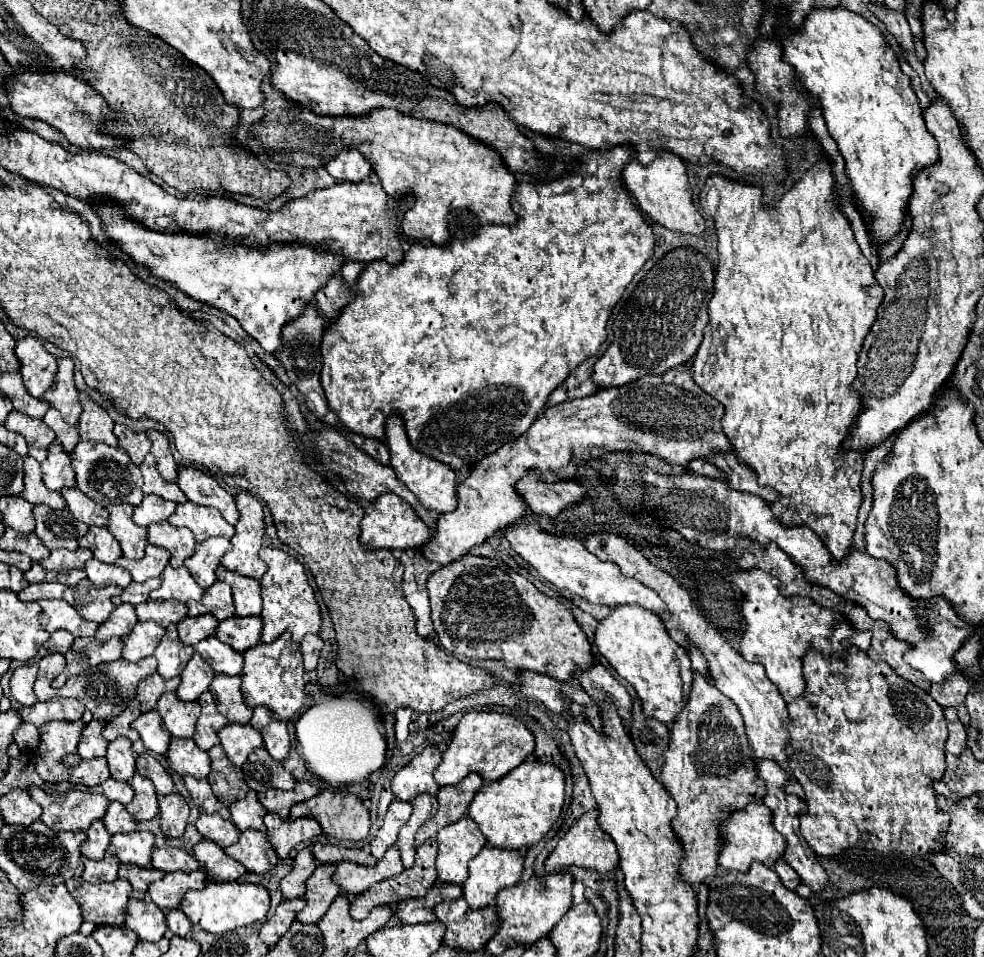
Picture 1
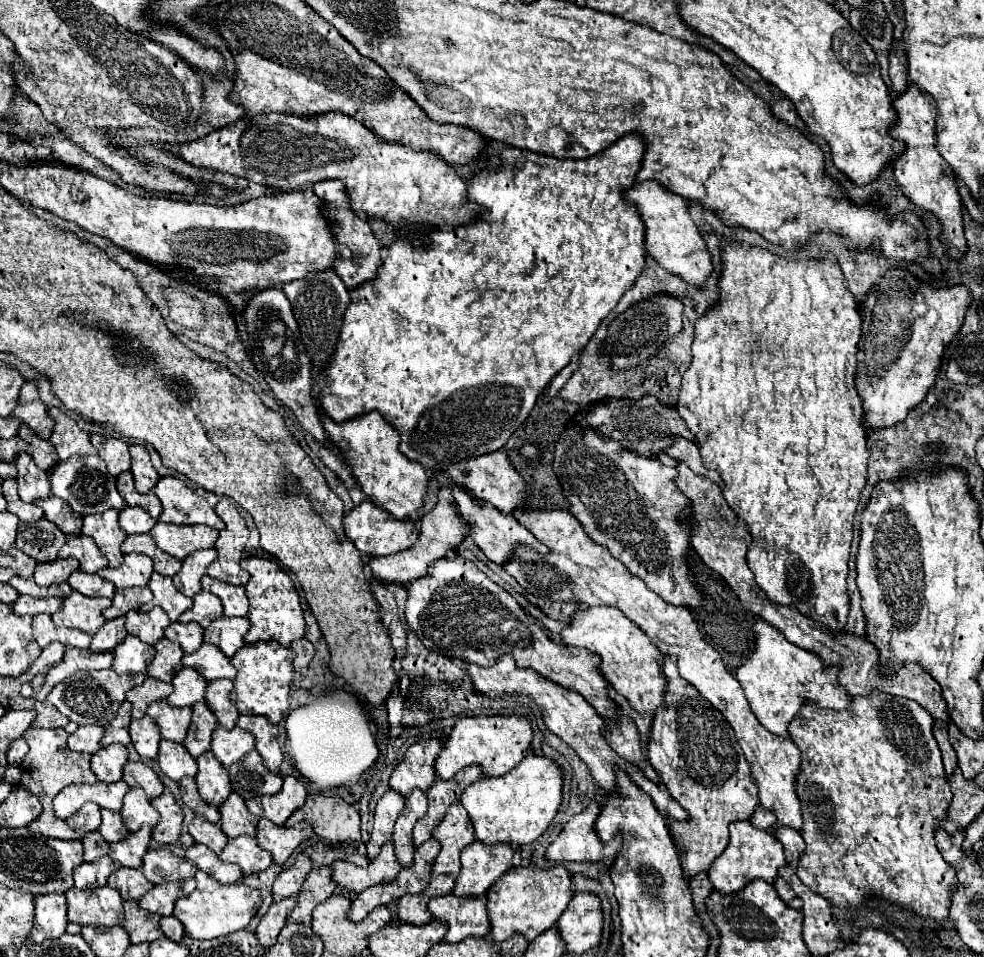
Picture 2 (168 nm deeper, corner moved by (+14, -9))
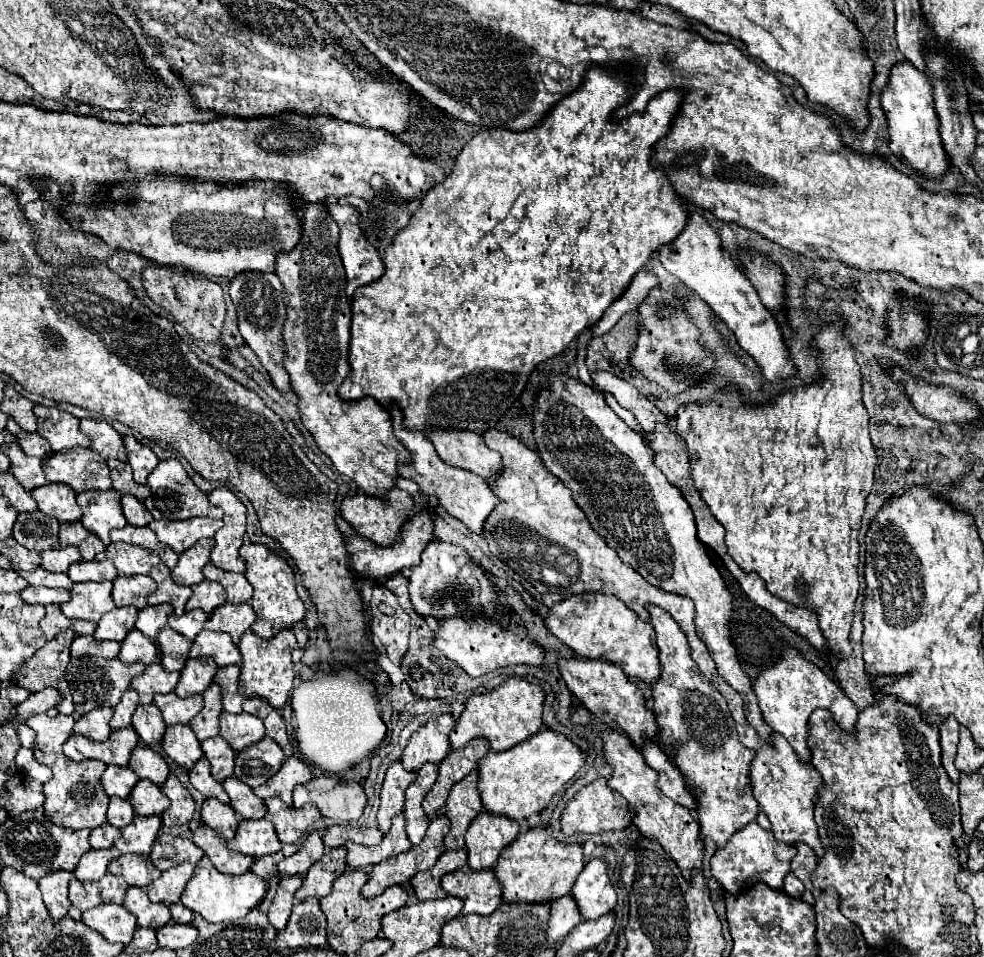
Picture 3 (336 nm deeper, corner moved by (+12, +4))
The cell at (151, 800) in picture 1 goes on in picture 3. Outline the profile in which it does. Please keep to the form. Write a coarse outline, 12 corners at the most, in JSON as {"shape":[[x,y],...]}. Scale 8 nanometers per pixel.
{"shape":[[150,780],[128,796],[140,816],[162,814],[170,802]]}

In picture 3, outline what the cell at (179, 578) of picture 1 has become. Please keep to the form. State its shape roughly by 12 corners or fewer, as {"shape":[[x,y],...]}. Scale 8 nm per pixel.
{"shape":[[164,562],[150,570],[158,588],[148,604],[174,606],[176,616],[184,614],[192,596],[190,586],[180,586]]}

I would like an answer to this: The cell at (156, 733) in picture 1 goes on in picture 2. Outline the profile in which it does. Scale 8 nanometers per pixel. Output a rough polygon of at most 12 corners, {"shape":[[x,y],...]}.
{"shape":[[148,715],[132,719],[132,745],[142,759],[156,759],[160,731]]}

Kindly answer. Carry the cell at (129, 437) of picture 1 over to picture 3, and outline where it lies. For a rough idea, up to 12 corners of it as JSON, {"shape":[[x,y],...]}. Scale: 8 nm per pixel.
{"shape":[[84,418],[80,430],[104,460],[126,462],[124,436],[108,422]]}

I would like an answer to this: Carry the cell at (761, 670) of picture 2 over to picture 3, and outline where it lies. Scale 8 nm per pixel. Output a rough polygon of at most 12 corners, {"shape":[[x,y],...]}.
{"shape":[[798,648],[760,672],[762,718],[804,762],[808,716],[852,730],[854,702]]}

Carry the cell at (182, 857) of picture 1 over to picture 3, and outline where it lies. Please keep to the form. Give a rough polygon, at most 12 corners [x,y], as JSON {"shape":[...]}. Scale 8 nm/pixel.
{"shape":[[158,836],[150,860],[160,870],[196,864],[204,852],[194,842]]}

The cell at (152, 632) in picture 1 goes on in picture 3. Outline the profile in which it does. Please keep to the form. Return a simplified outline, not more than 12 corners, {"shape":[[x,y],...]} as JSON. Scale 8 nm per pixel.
{"shape":[[140,630],[122,640],[118,658],[126,664],[152,664],[158,646]]}

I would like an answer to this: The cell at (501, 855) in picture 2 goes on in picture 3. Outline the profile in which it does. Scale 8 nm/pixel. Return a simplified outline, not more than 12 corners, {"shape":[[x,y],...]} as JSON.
{"shape":[[478,814],[466,830],[470,870],[490,870],[518,822]]}

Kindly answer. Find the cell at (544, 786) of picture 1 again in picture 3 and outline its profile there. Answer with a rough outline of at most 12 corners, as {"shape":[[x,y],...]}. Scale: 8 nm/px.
{"shape":[[542,730],[478,762],[490,814],[546,810],[584,766],[566,736]]}

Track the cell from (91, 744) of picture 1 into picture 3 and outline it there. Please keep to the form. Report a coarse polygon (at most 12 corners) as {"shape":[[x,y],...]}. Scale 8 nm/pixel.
{"shape":[[112,710],[84,714],[74,732],[94,742],[110,736]]}

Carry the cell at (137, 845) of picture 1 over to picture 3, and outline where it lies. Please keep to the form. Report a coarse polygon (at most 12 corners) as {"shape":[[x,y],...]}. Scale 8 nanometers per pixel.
{"shape":[[136,816],[114,844],[122,854],[148,856],[160,816]]}

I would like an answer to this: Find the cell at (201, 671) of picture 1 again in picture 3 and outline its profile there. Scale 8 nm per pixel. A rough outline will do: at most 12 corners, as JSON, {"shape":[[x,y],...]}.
{"shape":[[190,658],[176,694],[186,698],[212,684],[216,662]]}

